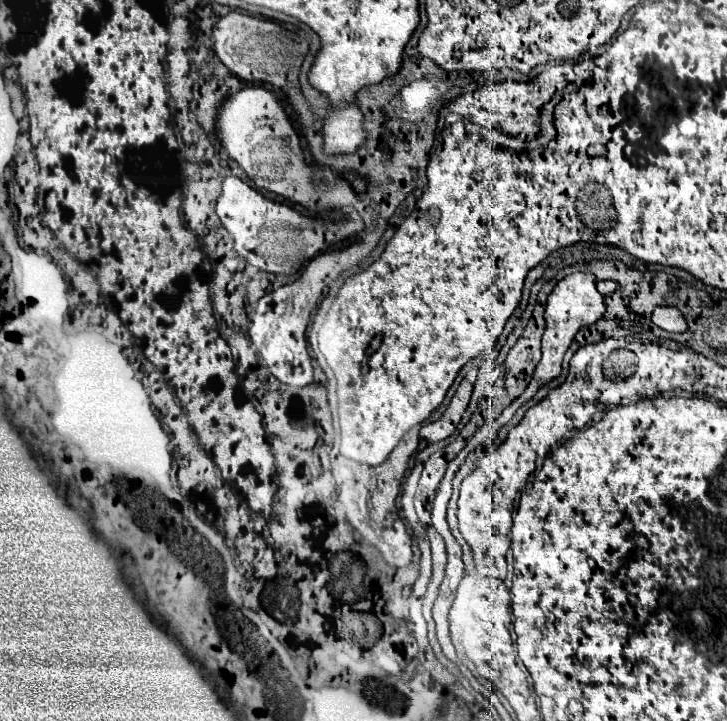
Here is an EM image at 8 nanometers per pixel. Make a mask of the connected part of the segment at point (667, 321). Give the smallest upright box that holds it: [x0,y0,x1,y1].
[653,306,687,332]

